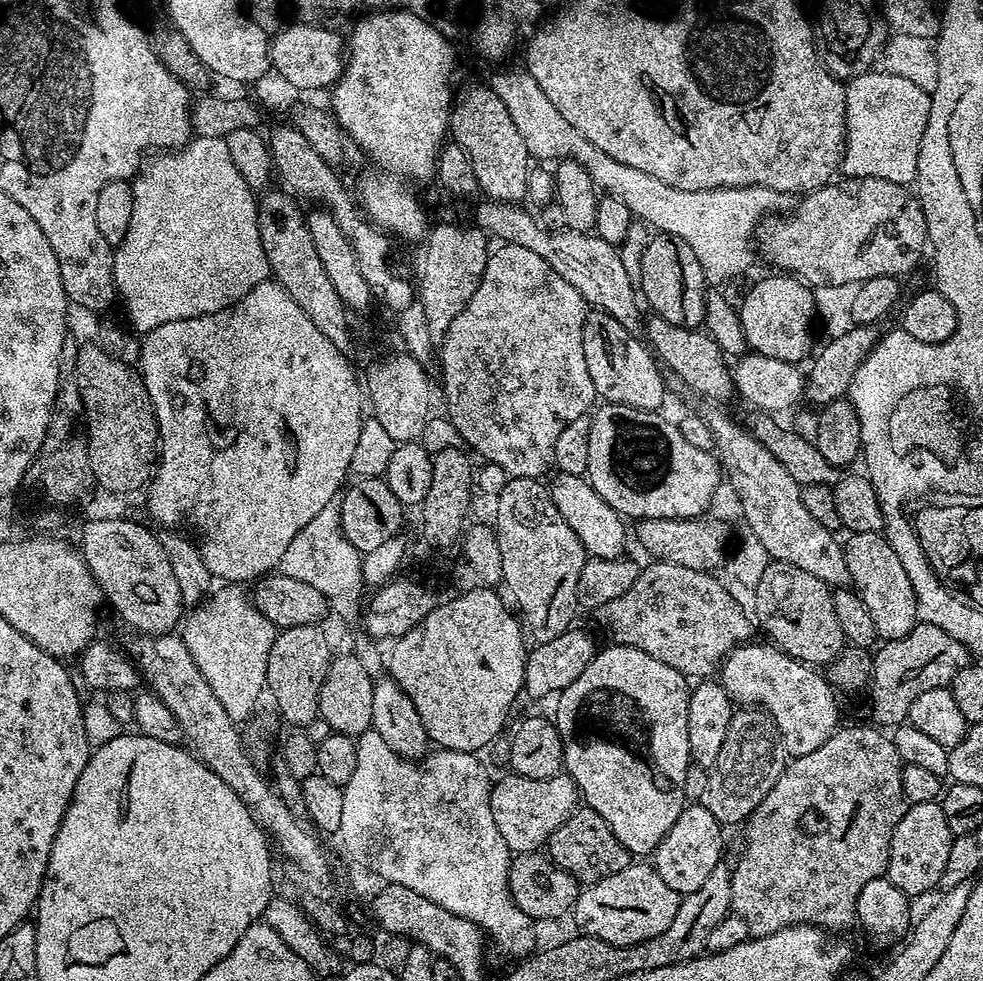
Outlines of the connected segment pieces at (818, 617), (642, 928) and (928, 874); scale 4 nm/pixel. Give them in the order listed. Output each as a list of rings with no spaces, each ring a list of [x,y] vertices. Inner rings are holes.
[[[772,560],[770,564],[766,566],[765,574],[758,581],[758,586],[754,591],[754,597],[756,597],[756,616],[754,612],[754,620],[757,625],[760,624],[764,627],[764,632],[769,641],[775,644],[776,647],[781,648],[781,650],[788,656],[792,656],[796,660],[802,661],[804,664],[809,666],[827,666],[844,651],[846,647],[846,641],[844,639],[844,631],[842,626],[838,626],[838,614],[834,614],[834,602],[832,601],[833,589],[829,587],[824,582],[820,581],[814,574],[808,574],[806,571],[799,569],[798,566],[788,565],[786,562]]]
[[[633,862],[626,870],[618,870],[618,874],[610,874],[610,878],[602,878],[581,891],[570,916],[576,919],[580,927],[577,929],[583,935],[602,938],[602,942],[610,942],[614,946],[630,946],[646,942],[646,938],[654,938],[654,934],[662,934],[662,930],[674,922],[681,893],[670,890],[655,867],[644,863],[648,862]]]
[[[936,800],[908,804],[902,814],[902,822],[892,835],[887,880],[910,898],[916,898],[939,885],[942,870],[946,870],[946,858],[950,858],[950,846],[954,837],[946,826],[946,814]]]

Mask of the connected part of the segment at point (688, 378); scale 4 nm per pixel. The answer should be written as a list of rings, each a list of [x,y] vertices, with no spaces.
[[[653,315],[651,319],[646,324],[647,341],[663,367],[674,370],[674,374],[682,378],[685,389],[692,391],[693,388],[698,395],[704,396],[700,398],[708,402],[724,402],[720,400],[728,400],[734,396],[734,372],[730,364],[728,368],[729,361],[718,342],[712,340],[704,330],[674,326],[657,315]]]

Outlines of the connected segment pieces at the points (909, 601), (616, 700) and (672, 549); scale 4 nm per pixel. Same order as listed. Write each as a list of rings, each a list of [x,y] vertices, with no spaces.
[[[851,533],[847,538],[842,545],[846,566],[849,567],[850,584],[862,598],[866,610],[870,610],[870,618],[874,618],[877,637],[887,642],[910,634],[910,630],[918,623],[916,599],[914,586],[910,586],[910,578],[906,578],[906,569],[902,562],[898,562],[898,554],[890,550],[890,542],[885,539],[883,533]]]
[[[613,643],[611,647],[601,647],[593,660],[586,666],[586,670],[582,670],[582,674],[578,674],[578,678],[574,678],[574,682],[570,682],[570,686],[566,686],[563,692],[559,693],[557,700],[560,701],[556,704],[554,723],[560,732],[560,737],[564,740],[564,768],[567,775],[572,777],[577,788],[580,789],[583,803],[587,807],[593,808],[606,821],[610,830],[618,838],[618,842],[622,842],[622,846],[626,846],[626,850],[632,853],[633,857],[644,858],[647,857],[644,856],[647,852],[648,855],[655,853],[656,847],[662,842],[662,838],[670,830],[670,826],[674,826],[678,814],[682,814],[682,810],[686,806],[684,783],[686,782],[686,770],[692,760],[692,751],[688,741],[690,684],[681,672],[666,666],[666,662],[658,662],[658,658],[650,658],[650,654],[646,654],[642,650],[634,650],[630,646],[618,643]]]
[[[650,518],[639,521],[635,526],[636,540],[644,547],[644,552],[653,561],[674,566],[690,566],[690,570],[712,572],[720,563],[725,563],[729,555],[728,528],[720,520],[709,518],[689,518],[687,520],[667,520]]]

